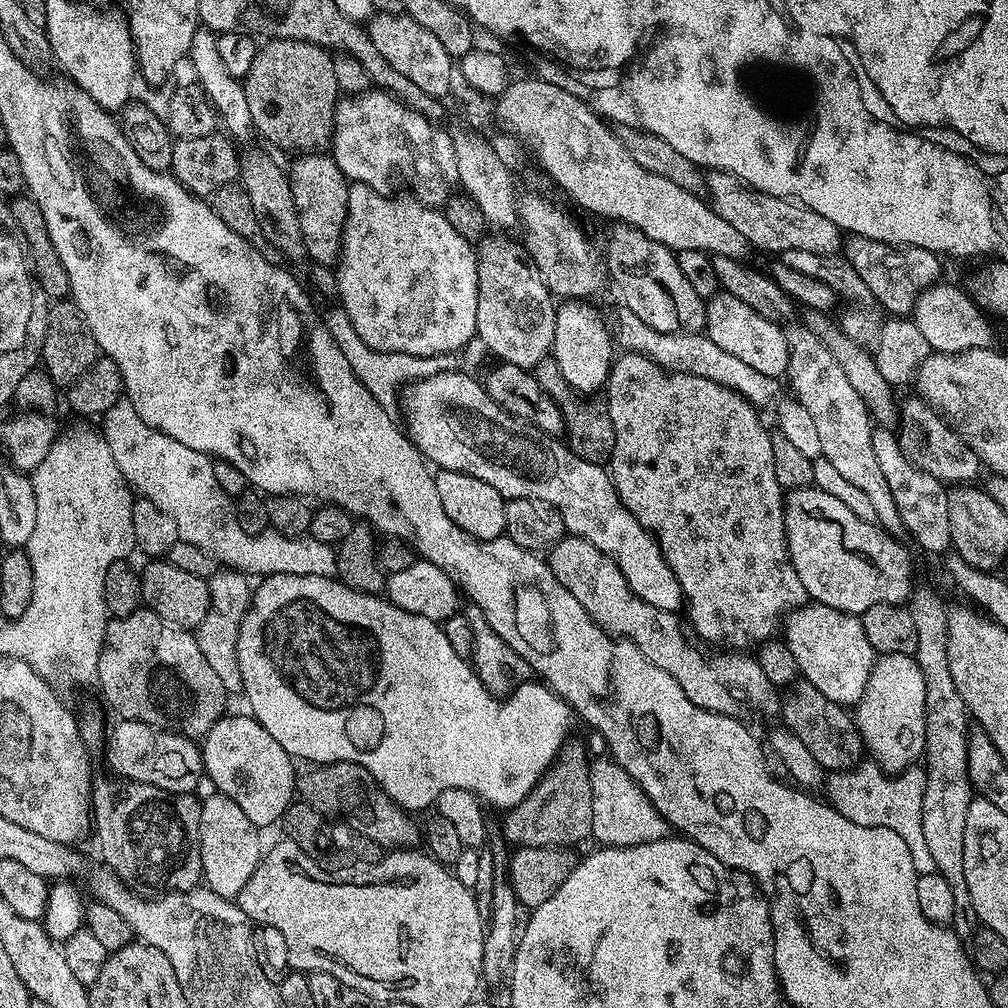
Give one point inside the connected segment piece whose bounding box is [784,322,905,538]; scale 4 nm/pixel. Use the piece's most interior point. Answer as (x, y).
(844, 425)

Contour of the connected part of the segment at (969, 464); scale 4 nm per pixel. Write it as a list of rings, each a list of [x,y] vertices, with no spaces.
[[[923,398],[915,399],[906,401],[904,405],[901,403],[898,408],[899,419],[902,421],[898,428],[898,439],[904,453],[908,455],[916,467],[928,472],[934,478],[938,478],[946,486],[967,484],[975,481],[975,476],[979,474],[980,468],[982,469],[980,455],[956,433],[956,429],[932,405],[928,404]]]

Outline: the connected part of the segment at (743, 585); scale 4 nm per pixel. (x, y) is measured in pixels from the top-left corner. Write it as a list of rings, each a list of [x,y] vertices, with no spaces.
[[[627,351],[613,359],[606,385],[607,392],[606,411],[614,426],[614,446],[610,457],[612,485],[616,487],[618,498],[630,510],[630,514],[634,514],[636,521],[656,537],[664,561],[670,565],[680,584],[686,608],[688,604],[688,620],[692,623],[693,630],[706,643],[725,644],[728,647],[725,649],[728,650],[752,650],[764,641],[773,639],[781,631],[788,613],[803,608],[809,595],[802,586],[802,578],[798,578],[798,570],[794,570],[788,553],[788,539],[784,525],[785,493],[775,478],[771,435],[769,429],[764,429],[764,424],[760,421],[761,413],[750,401],[744,399],[739,392],[733,392],[731,388],[692,373],[667,371],[648,356],[638,352]]]

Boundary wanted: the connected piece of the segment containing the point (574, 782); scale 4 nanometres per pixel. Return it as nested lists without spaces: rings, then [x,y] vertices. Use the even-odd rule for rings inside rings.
[[[575,742],[569,743],[556,757],[547,774],[507,813],[502,833],[507,843],[525,848],[562,848],[576,846],[579,840],[588,840],[592,835],[592,791],[590,790],[589,757],[584,757],[584,748]]]

